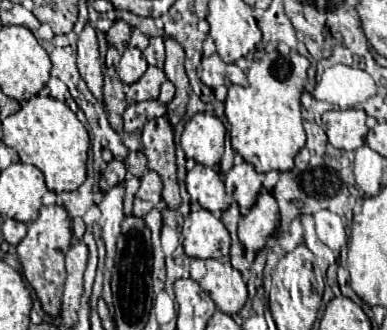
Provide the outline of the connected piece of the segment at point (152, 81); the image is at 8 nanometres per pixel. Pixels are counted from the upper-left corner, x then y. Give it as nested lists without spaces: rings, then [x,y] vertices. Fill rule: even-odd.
[[[149,67],[145,75],[131,83],[127,89],[127,99],[129,103],[141,103],[141,101],[151,101],[159,97],[159,87],[165,81],[165,73],[157,67]]]

